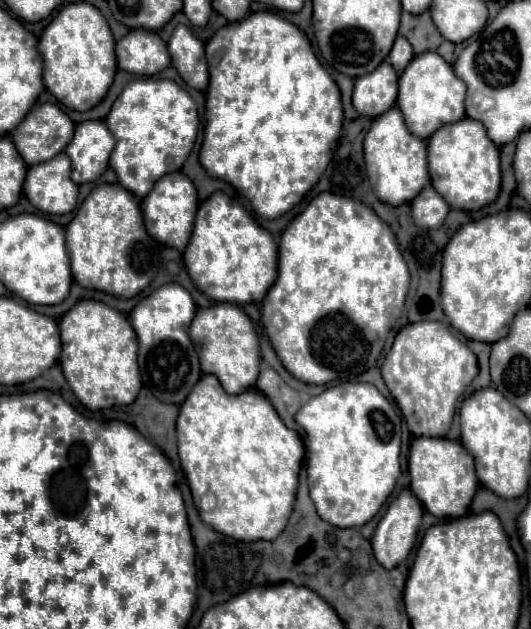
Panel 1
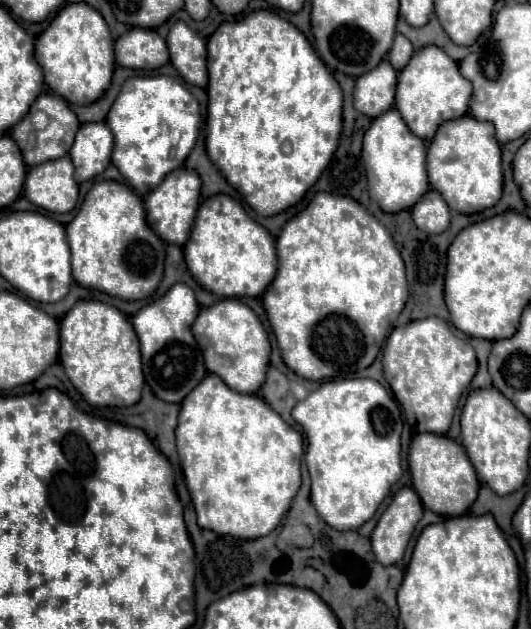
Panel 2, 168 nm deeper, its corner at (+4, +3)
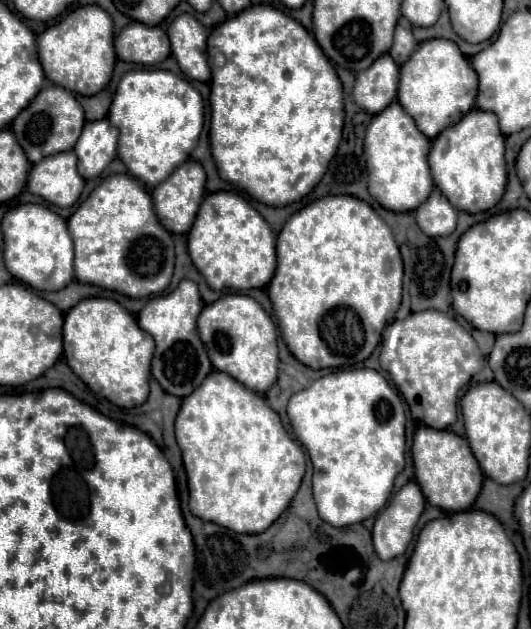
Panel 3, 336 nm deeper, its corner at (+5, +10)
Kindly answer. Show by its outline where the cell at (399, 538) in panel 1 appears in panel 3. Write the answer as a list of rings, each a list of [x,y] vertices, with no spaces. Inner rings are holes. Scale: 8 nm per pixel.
[[[408,481],[378,515],[372,541],[380,559],[388,561],[402,555],[412,539],[414,525],[424,511],[424,495],[418,483]]]

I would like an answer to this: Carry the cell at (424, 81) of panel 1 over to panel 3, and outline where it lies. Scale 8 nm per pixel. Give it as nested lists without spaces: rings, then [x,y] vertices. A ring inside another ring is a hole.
[[[428,39],[420,43],[416,53],[400,67],[397,100],[404,111],[412,115],[416,127],[428,139],[434,139],[474,107],[476,87],[478,77],[458,45],[448,39]]]

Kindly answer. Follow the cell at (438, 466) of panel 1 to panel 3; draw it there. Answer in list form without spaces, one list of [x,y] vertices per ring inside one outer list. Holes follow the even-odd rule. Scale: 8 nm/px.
[[[419,427],[414,433],[412,443],[412,459],[416,481],[426,497],[426,501],[434,507],[440,507],[448,513],[464,511],[472,507],[484,475],[478,467],[478,461],[472,457],[468,441],[452,431],[436,431],[432,427]]]

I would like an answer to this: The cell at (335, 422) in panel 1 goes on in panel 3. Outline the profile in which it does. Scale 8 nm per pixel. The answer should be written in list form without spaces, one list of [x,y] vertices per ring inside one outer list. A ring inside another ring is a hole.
[[[374,369],[328,373],[290,397],[288,417],[296,439],[308,449],[314,467],[312,487],[320,517],[334,527],[346,527],[376,515],[388,501],[396,475],[404,469],[406,415],[398,393],[388,385],[388,381]]]

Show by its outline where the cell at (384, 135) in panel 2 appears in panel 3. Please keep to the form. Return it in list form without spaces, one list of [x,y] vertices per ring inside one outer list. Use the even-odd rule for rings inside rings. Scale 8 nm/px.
[[[394,101],[384,111],[374,115],[366,131],[368,131],[368,147],[366,147],[366,137],[364,137],[364,153],[368,153],[366,169],[368,169],[370,195],[384,209],[390,209],[390,211],[416,209],[434,187],[428,159],[426,159],[430,151],[430,139],[424,137],[424,133],[416,129],[412,117],[408,117],[408,113],[400,107],[398,101]]]

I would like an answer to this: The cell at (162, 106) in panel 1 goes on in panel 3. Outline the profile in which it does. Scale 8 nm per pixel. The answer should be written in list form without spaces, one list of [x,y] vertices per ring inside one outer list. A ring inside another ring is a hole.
[[[164,69],[128,71],[118,83],[108,121],[120,129],[118,157],[130,175],[156,187],[178,165],[182,165],[198,143],[204,125],[204,103],[200,93],[182,77]],[[156,183],[156,185],[154,185]]]

